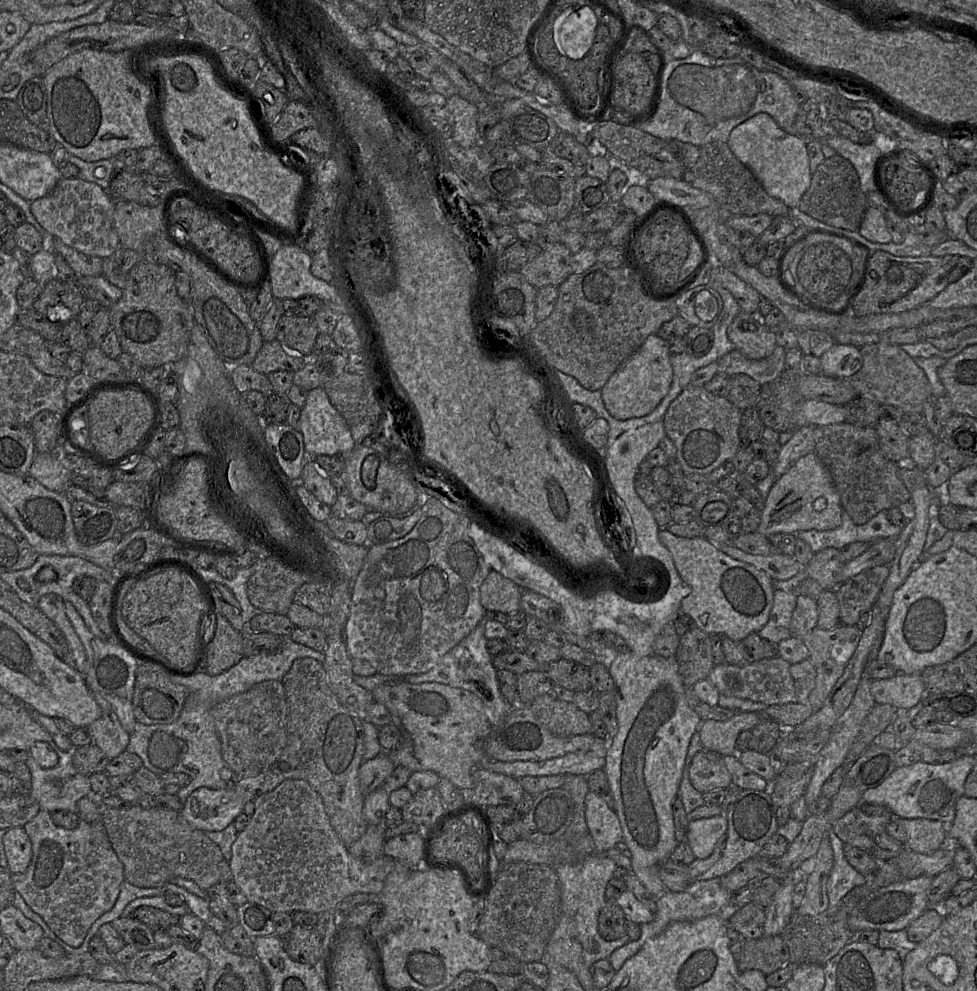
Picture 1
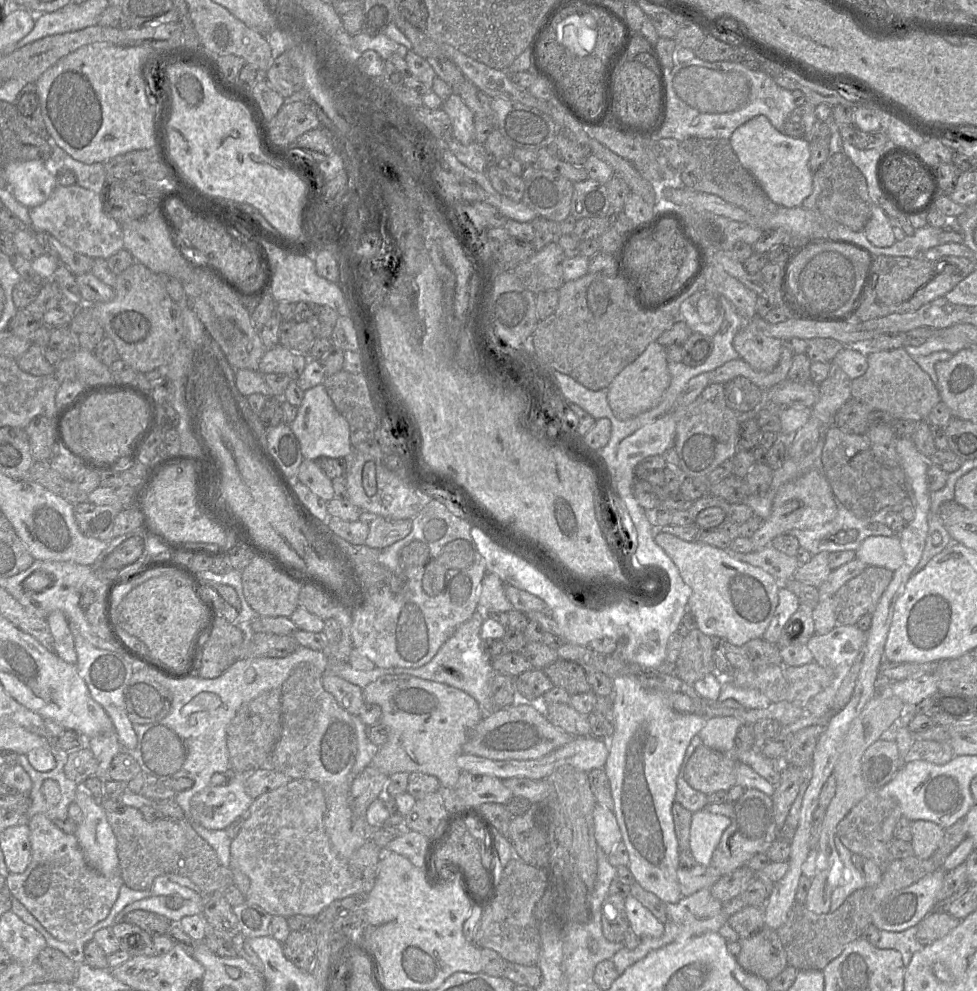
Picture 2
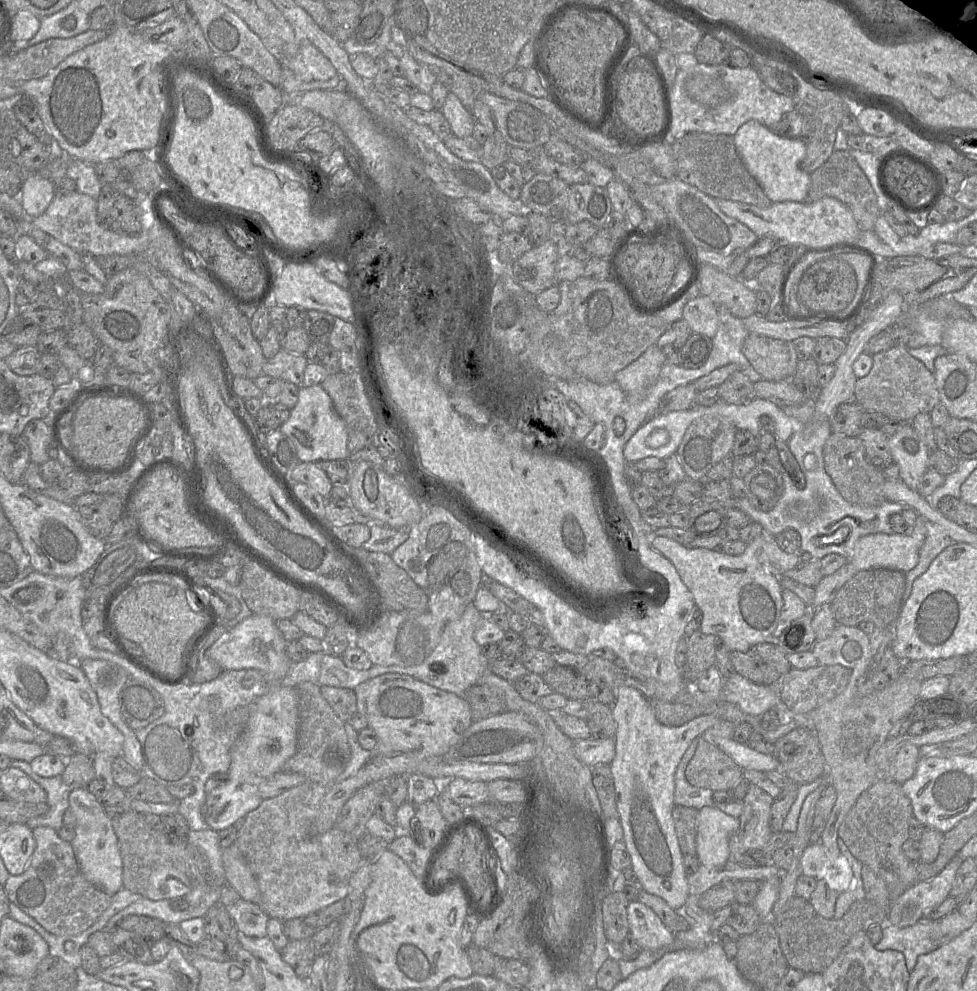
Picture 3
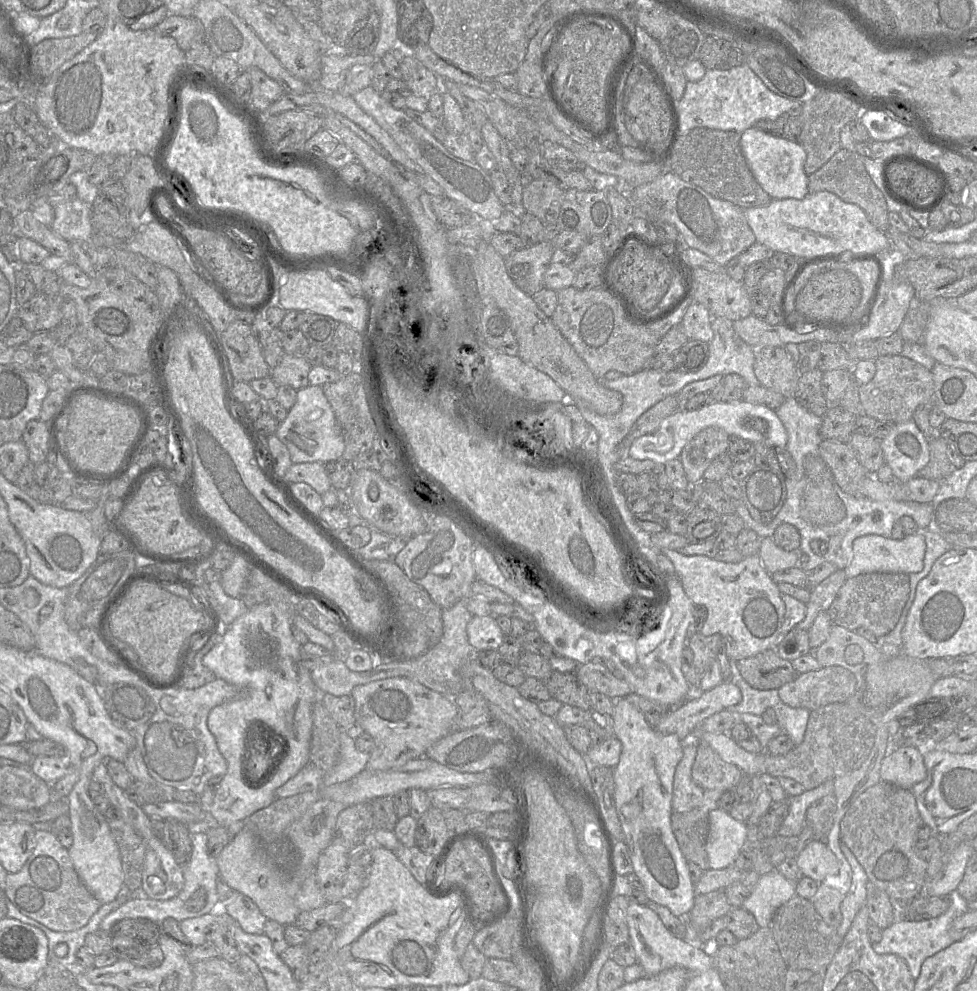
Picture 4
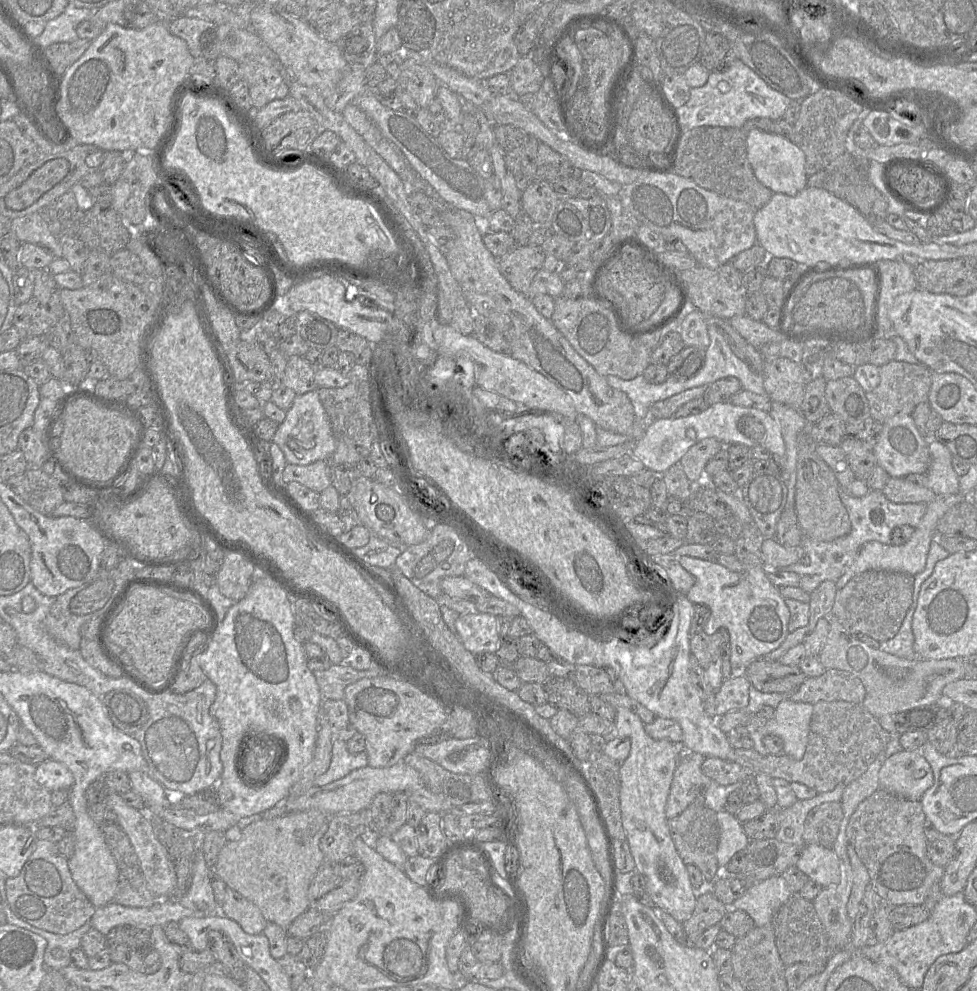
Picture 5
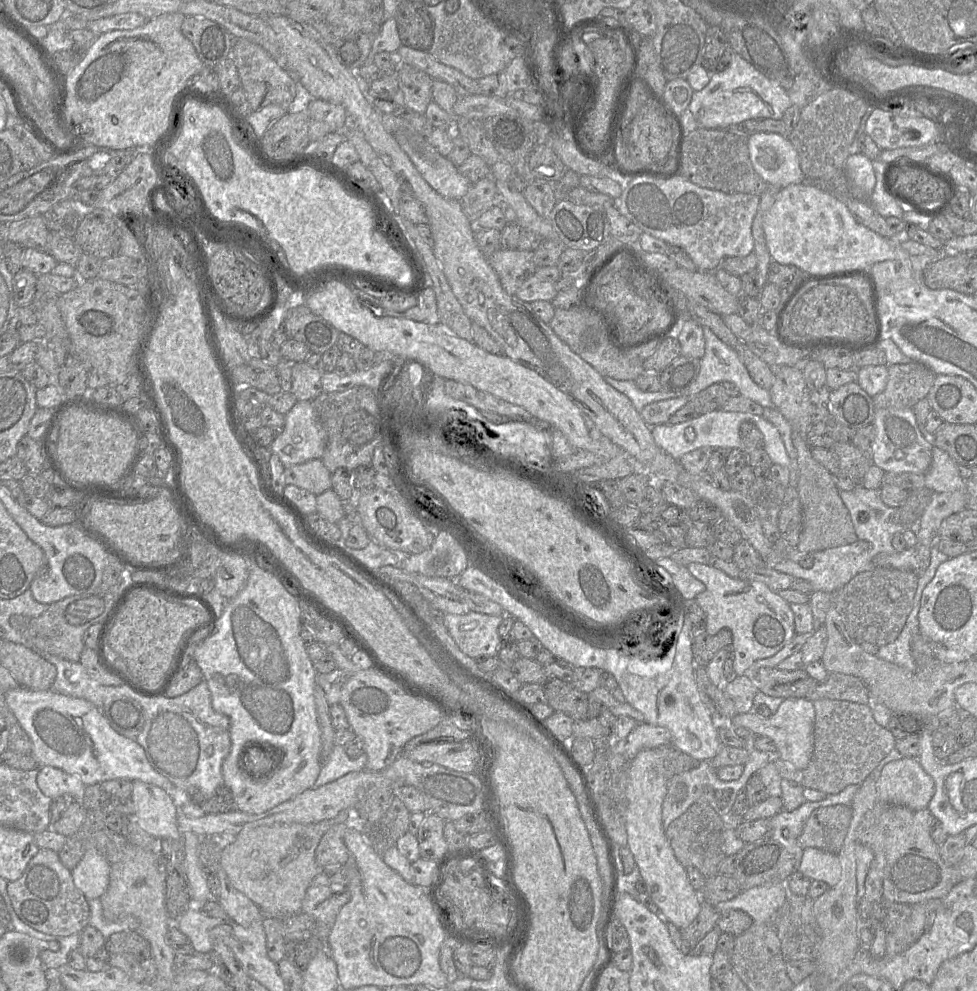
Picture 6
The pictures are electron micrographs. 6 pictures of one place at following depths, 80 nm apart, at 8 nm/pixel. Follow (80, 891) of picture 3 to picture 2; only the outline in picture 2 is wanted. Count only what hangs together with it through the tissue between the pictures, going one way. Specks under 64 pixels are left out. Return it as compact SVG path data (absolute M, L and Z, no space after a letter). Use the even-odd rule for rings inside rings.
M43 813L28 821L31 861L24 872L9 873L6 878L13 897L56 939L73 942L104 920L124 884L119 873L106 877L91 868L84 859L74 834L67 834Z

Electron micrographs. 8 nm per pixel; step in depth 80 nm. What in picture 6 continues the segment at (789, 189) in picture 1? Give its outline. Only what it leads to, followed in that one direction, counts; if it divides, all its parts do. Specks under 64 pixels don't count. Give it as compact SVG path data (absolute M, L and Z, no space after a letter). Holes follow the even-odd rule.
M757 132L749 136L748 149L755 172L769 186L783 189L806 181L799 155L788 138Z

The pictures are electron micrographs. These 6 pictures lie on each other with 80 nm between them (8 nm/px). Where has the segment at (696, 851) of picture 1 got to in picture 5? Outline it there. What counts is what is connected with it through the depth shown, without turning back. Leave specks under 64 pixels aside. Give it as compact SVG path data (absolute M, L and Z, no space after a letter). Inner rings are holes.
M727 811L717 812L720 827L720 839L716 852L718 865L723 868L739 851L745 850L750 840L747 837L743 824Z

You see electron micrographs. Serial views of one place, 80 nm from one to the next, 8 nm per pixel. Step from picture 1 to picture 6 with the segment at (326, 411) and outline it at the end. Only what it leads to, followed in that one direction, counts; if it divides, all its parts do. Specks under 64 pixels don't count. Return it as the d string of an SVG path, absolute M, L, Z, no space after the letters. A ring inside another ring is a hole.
M297 401L285 415L283 428L270 445L284 467L321 459L327 433L320 423L312 401Z

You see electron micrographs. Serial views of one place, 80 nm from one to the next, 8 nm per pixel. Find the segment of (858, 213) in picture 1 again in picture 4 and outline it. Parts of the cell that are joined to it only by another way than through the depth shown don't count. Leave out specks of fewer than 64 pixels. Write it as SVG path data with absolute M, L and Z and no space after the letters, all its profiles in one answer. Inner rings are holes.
M840 149L819 170L809 175L808 187L810 193L827 191L835 194L844 202L855 204L867 215L870 222L879 230L889 229L888 206L883 193L876 187L866 171L862 156L855 151Z

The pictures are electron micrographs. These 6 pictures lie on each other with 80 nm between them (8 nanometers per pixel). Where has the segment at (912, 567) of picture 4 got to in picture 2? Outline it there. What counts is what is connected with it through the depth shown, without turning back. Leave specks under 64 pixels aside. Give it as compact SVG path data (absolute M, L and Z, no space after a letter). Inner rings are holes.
M871 536L866 538L856 551L856 558L867 566L877 566L896 571L904 562L898 536Z

